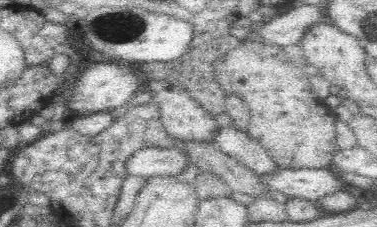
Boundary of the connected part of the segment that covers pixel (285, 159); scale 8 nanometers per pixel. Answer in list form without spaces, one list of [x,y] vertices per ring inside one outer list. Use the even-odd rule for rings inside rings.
[[[258,41],[253,45],[242,42],[222,59],[216,60],[214,76],[226,94],[238,92],[243,97],[250,108],[246,131],[271,155],[277,166],[289,170],[331,166],[338,149],[334,124],[344,110],[320,89],[314,72],[305,64],[299,46],[294,49],[267,49]],[[281,76],[289,82],[283,84],[287,88],[277,90],[269,84],[269,80]]]

